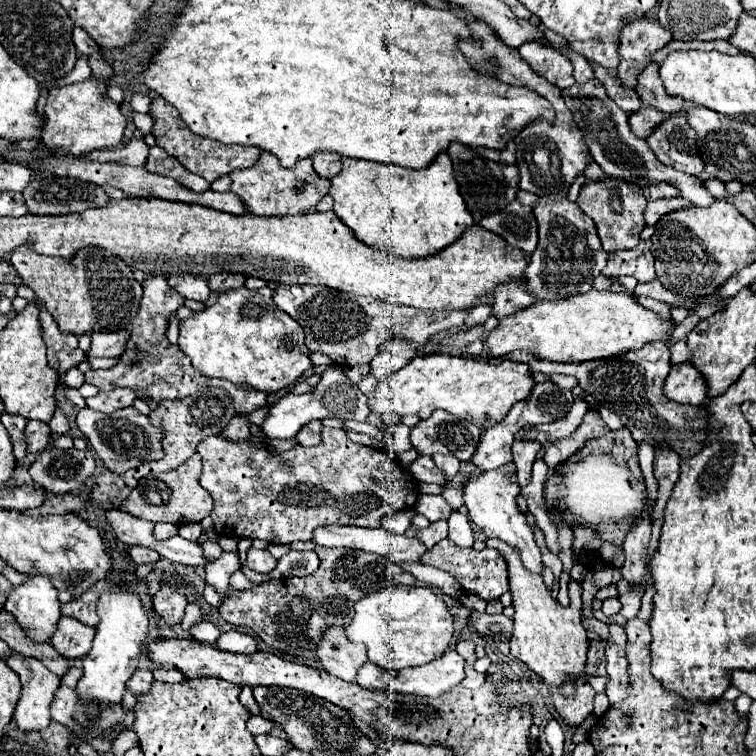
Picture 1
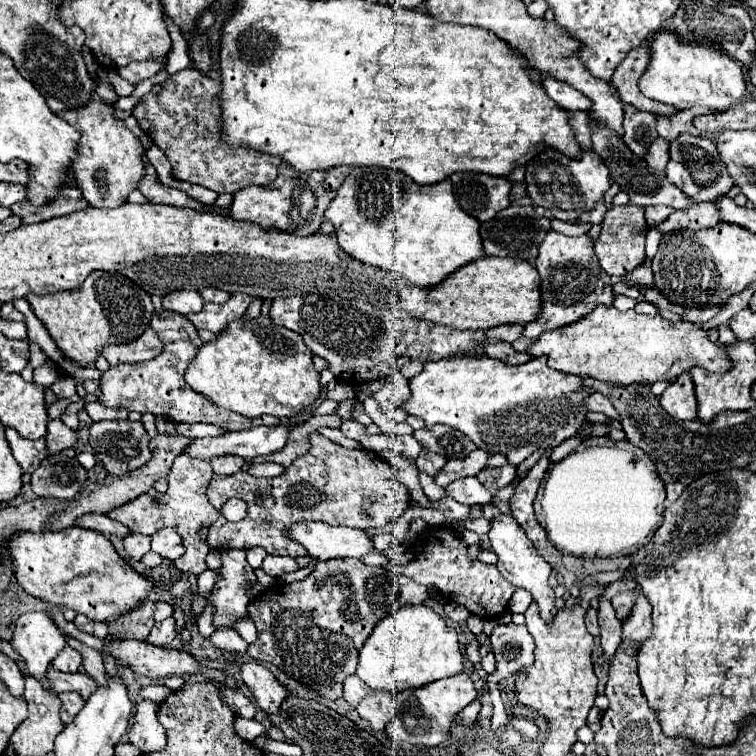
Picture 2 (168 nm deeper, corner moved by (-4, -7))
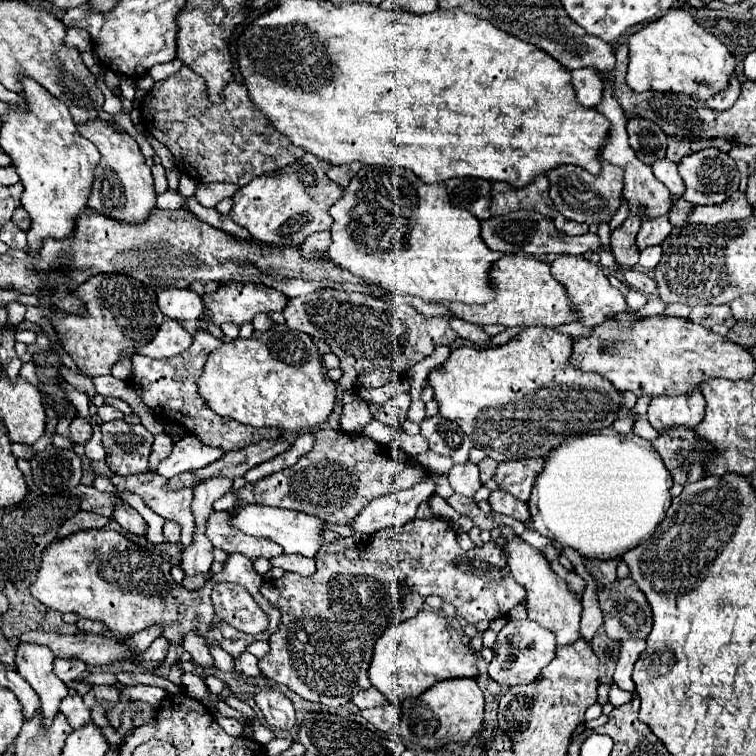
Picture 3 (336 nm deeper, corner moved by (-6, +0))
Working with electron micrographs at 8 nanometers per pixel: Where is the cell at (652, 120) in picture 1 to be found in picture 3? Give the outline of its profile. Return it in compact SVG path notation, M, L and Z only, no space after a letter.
M667 157L663 159L657 159L653 163L653 173L655 177L667 185L667 189L673 193L673 195L683 195L685 187L683 187L683 179L681 175L677 173L677 165L671 163Z

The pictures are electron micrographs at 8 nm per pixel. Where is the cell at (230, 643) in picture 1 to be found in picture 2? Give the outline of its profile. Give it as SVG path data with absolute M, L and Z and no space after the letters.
M249 662L241 666L241 678L245 682L245 686L251 690L255 704L267 714L277 714L279 706L287 700L289 692L287 688L277 682L277 678L263 666L257 662Z

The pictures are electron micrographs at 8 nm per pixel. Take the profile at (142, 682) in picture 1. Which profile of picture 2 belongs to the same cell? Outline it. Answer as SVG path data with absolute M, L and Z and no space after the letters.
M151 684L151 686L145 686L143 688L143 698L147 698L147 700L153 700L153 702L157 702L157 704L161 704L169 694L171 694L173 690L171 688L167 688L165 684Z

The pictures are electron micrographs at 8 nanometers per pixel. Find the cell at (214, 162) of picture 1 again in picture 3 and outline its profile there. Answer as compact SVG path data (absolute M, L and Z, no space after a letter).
M183 65L171 77L157 81L141 101L143 127L169 147L183 173L201 183L223 181L243 187L253 177L283 169L305 153L277 133L253 107L243 83L231 81L223 91L229 91L229 97L223 93L223 101L213 103L207 95L205 79Z

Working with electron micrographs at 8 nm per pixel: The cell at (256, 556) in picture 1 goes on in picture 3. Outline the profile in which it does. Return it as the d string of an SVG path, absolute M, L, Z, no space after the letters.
M279 555L279 557L273 557L271 559L273 567L281 567L285 571L293 571L293 573L299 573L299 575L311 575L315 573L315 559L309 559L309 557L303 557L303 555Z

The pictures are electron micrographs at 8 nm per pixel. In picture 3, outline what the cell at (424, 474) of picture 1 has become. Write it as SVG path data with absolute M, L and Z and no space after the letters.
M473 463L453 465L449 475L447 475L447 479L449 479L453 491L463 495L463 497L473 497L483 485L481 479L479 479L479 469Z

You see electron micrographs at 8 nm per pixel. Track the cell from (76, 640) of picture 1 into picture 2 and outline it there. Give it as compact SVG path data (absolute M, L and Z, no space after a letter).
M65 646L53 660L53 666L61 672L77 672L81 668L81 656L71 646Z

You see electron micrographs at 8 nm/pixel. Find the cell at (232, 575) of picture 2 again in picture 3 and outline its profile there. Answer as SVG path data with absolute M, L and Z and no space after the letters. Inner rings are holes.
M77 531L77 535L67 535L67 539L55 539L51 545L45 547L37 581L31 585L31 595L43 605L61 613L75 611L79 617L99 619L107 625L107 629L123 637L129 637L153 623L161 623L165 625L163 637L167 637L169 643L177 645L183 641L183 635L189 629L197 629L207 639L207 643L219 643L233 657L243 653L251 641L267 641L269 635L277 631L275 627L280 623L280 611L261 597L259 587L265 579L255 573L253 561L249 557L241 553L229 554L223 570L211 577L201 591L187 591L181 585L175 585L169 571L171 565L163 557L141 549L119 531ZM222 579L239 584L251 593L251 597L271 619L267 631L247 635L225 623L213 627L211 593L213 585Z

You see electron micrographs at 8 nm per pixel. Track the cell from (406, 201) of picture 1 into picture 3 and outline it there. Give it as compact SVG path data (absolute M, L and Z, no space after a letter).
M365 165L345 187L343 197L331 205L329 215L335 221L331 227L333 243L327 251L329 257L339 267L349 269L353 275L359 275L365 281L381 283L381 287L399 295L421 297L427 303L461 301L481 305L495 297L495 293L489 289L487 271L501 255L483 243L479 219L475 219L475 215L463 209L453 209L451 201L447 199L445 183L427 185L409 169Z

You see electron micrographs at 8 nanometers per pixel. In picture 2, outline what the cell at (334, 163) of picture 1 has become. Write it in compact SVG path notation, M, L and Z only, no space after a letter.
M337 166L337 168L327 170L325 172L325 188L337 190L343 184L343 180L351 174L351 170L353 170L353 166Z

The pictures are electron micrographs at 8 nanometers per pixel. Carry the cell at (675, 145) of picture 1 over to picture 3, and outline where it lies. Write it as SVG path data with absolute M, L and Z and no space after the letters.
M707 147L703 151L695 151L691 155L685 155L679 161L679 175L685 181L685 193L683 199L687 199L693 205L717 205L723 203L733 191L739 189L739 171L733 163L733 159L715 149L715 147Z

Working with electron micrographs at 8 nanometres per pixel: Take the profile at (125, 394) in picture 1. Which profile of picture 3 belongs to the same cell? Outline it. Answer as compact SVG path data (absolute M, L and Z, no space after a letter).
M109 405L99 407L97 415L99 415L99 419L101 419L101 421L115 421L115 419L123 419L123 413L121 413L119 409L115 409L115 407L109 407Z

